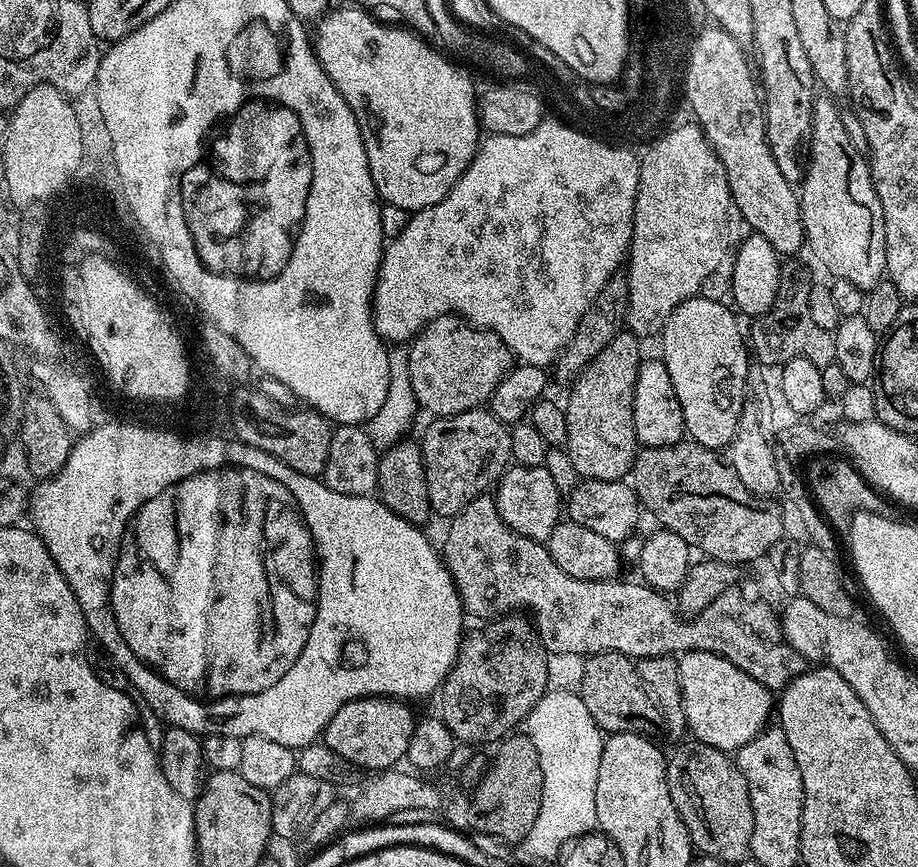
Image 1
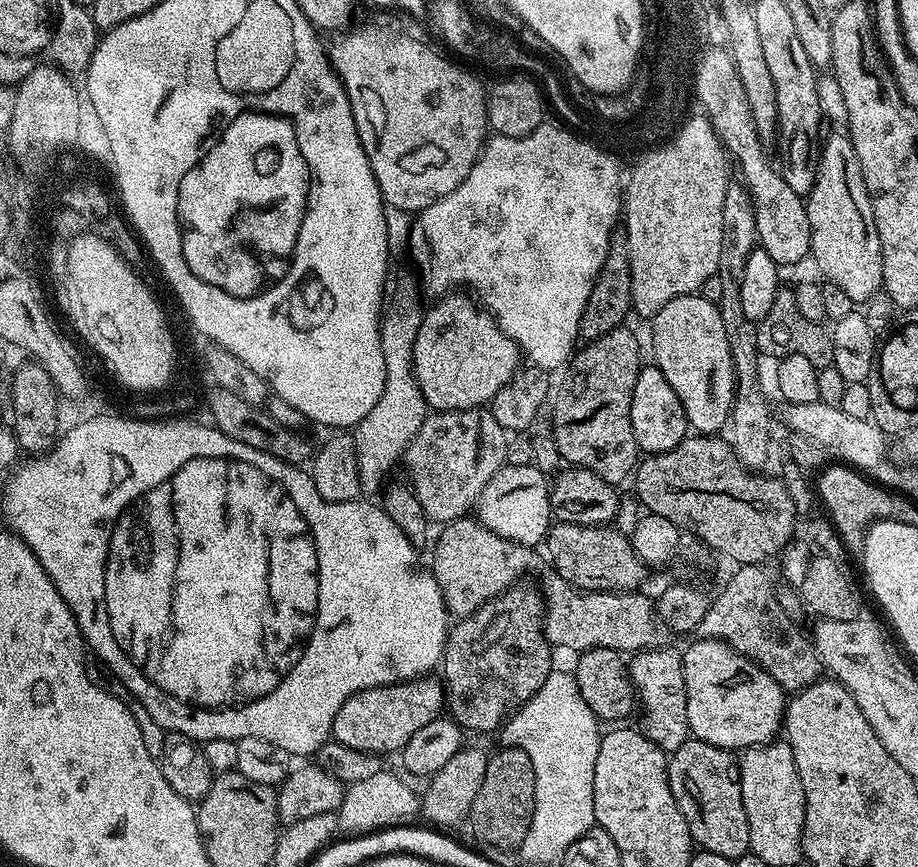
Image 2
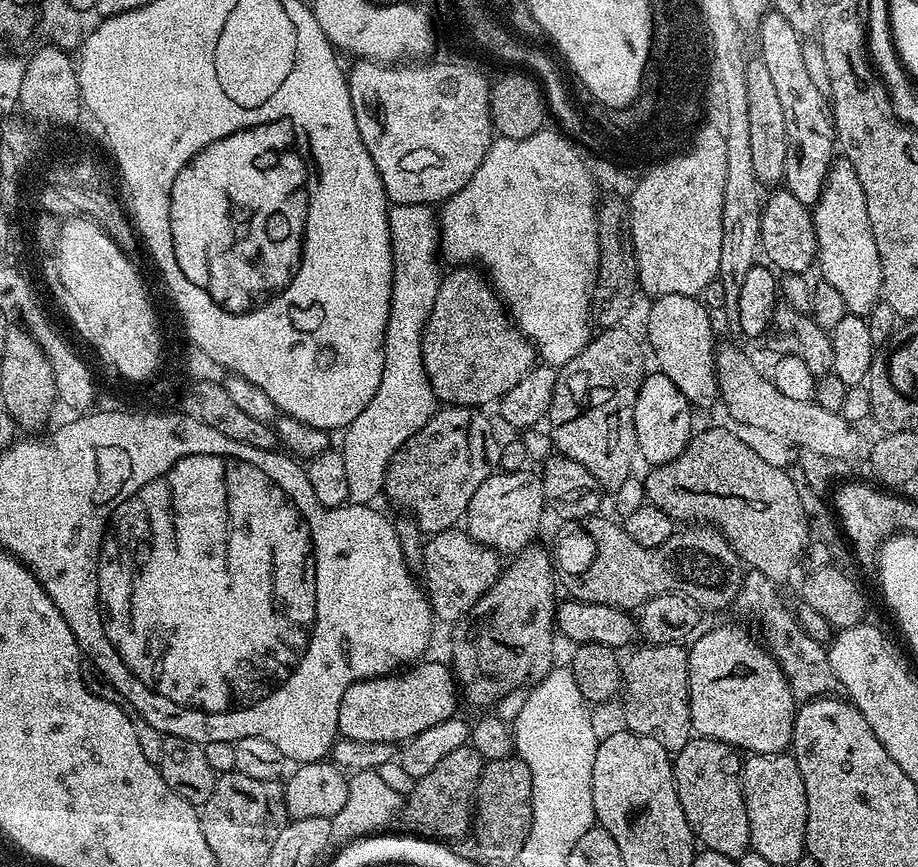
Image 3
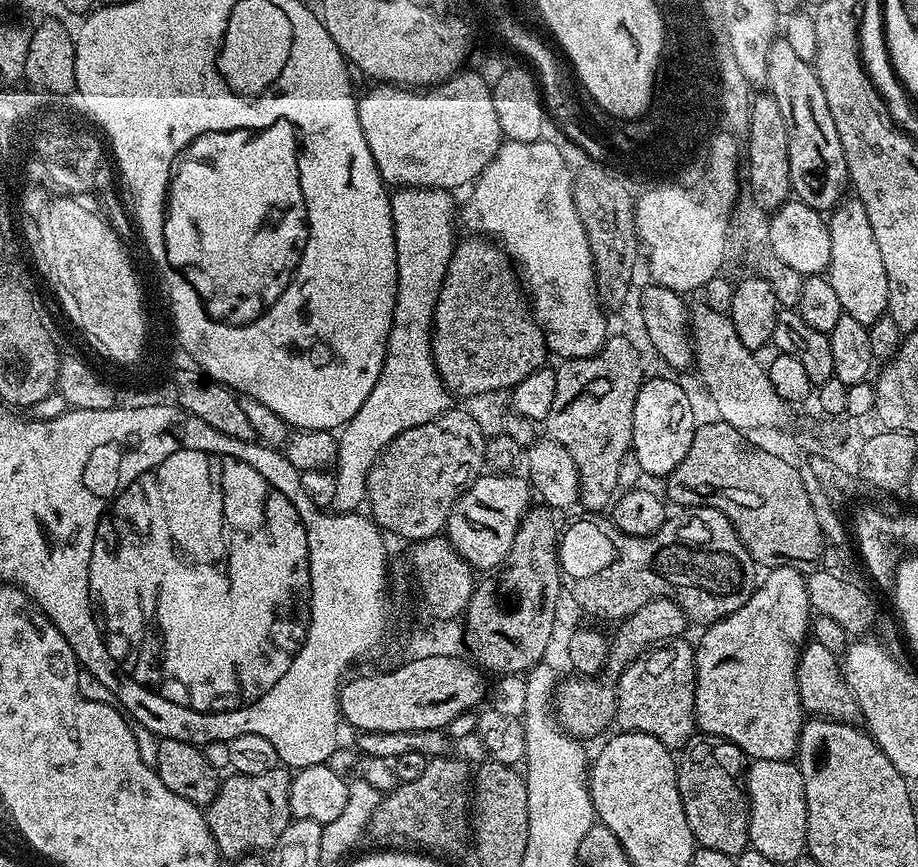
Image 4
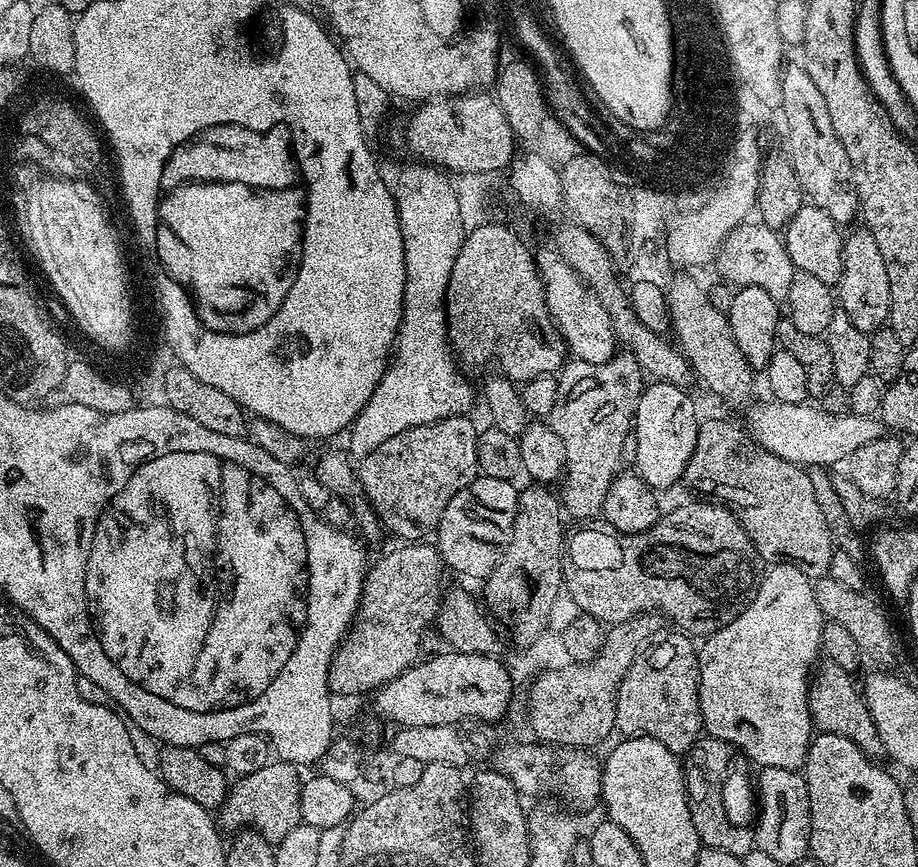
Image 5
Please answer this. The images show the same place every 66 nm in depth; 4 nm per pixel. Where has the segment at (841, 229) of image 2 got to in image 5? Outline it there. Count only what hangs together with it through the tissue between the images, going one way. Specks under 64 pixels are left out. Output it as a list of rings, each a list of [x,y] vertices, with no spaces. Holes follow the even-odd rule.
[[[863,226],[856,227],[843,237],[844,261],[838,285],[838,304],[850,322],[858,326],[858,330],[871,334],[888,323],[890,281],[886,274],[886,262],[882,262],[882,254],[878,254],[878,242],[874,242],[874,234],[870,234]]]

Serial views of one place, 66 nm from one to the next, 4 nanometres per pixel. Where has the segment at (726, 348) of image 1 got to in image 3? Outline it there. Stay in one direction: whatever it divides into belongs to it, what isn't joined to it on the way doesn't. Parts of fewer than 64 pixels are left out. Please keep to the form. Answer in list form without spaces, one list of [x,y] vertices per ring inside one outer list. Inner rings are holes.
[[[666,294],[665,296],[658,296],[655,297],[655,299],[653,299],[651,301],[652,305],[649,306],[648,308],[648,344],[647,347],[650,349],[651,352],[651,348],[652,347],[652,352],[654,355],[656,355],[656,364],[655,367],[658,369],[658,371],[660,371],[666,378],[670,378],[670,382],[674,382],[674,386],[678,386],[678,390],[682,390],[682,394],[685,396],[685,398],[688,399],[689,404],[693,405],[693,406],[699,406],[699,404],[708,404],[711,402],[711,400],[713,399],[714,401],[717,399],[718,393],[716,391],[716,349],[718,347],[718,340],[715,340],[714,337],[712,337],[712,320],[710,317],[710,312],[709,309],[705,308],[703,304],[700,303],[699,299],[697,299],[697,297],[694,296],[687,296],[686,294]]]

